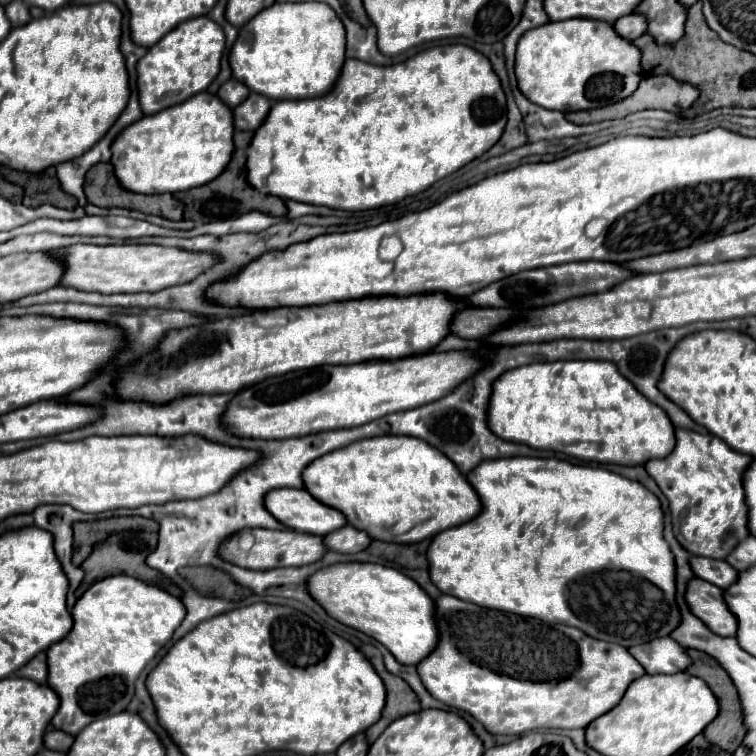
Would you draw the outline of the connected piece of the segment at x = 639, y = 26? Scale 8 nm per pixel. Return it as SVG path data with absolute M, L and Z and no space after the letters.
M633 12L633 14L627 14L627 16L621 16L613 28L617 30L619 36L627 38L627 40L637 40L641 34L647 32L647 16L645 14L639 14L639 12Z

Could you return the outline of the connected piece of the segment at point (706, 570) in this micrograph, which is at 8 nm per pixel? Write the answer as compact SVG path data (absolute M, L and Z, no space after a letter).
M693 556L691 568L695 570L697 578L707 580L707 582L723 588L723 590L727 590L739 578L739 572L735 568L731 568L731 564L725 560L711 560L711 558Z

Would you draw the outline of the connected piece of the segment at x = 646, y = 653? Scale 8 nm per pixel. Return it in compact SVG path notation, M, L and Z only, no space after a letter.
M669 636L629 648L629 652L639 660L647 674L677 674L687 670L691 664L685 648Z

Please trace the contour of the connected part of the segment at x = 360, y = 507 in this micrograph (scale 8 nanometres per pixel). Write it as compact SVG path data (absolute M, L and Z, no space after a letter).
M377 436L353 442L315 460L315 464L303 472L303 482L311 496L343 512L351 526L365 530L373 540L383 542L415 544L425 538L433 538L443 530L461 526L481 512L481 500L477 492L455 468L455 464L451 464L451 460L435 446L413 436Z

